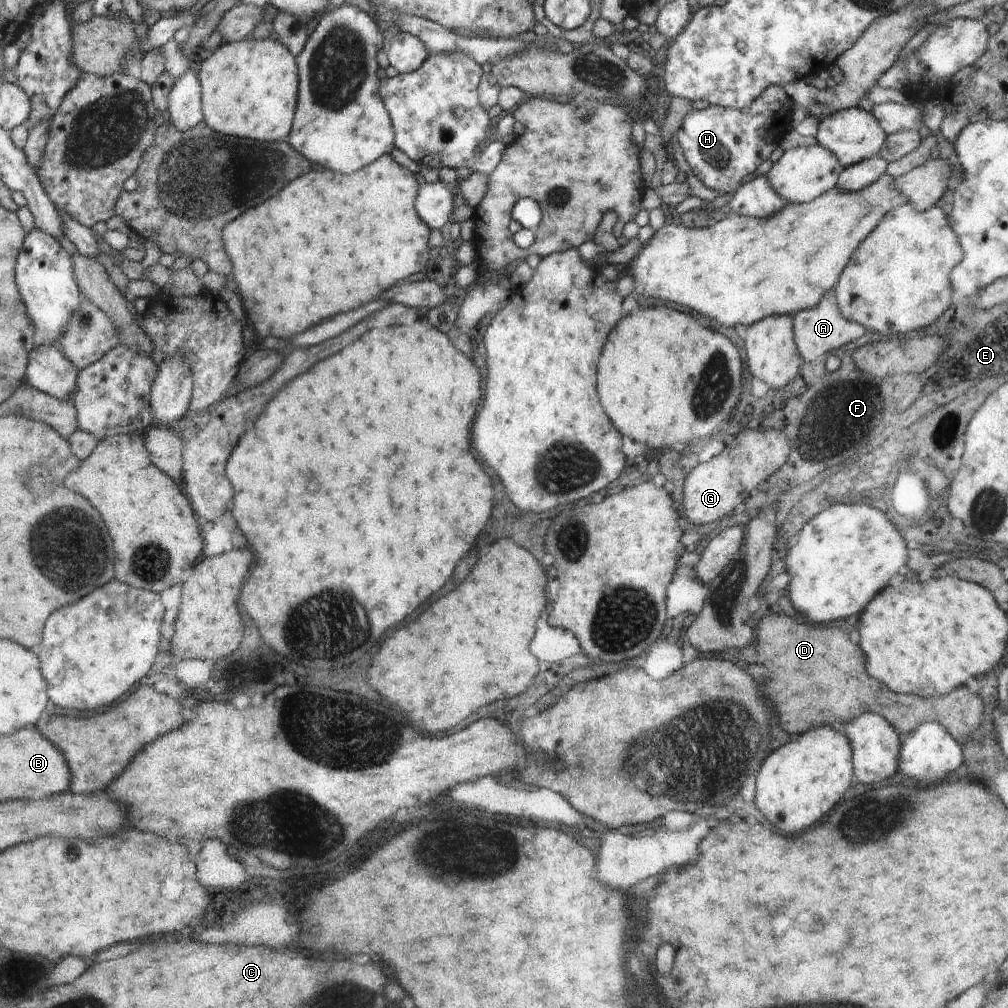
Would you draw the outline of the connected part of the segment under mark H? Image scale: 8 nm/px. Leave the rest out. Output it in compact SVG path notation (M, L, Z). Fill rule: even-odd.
M770 85L745 109L709 105L689 111L676 129L686 162L692 174L721 195L735 193L744 176L752 174L770 158L783 136L792 129L793 100L780 85Z

